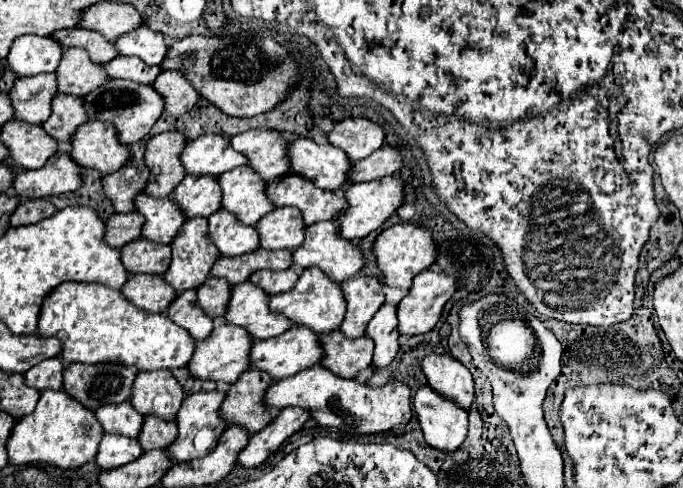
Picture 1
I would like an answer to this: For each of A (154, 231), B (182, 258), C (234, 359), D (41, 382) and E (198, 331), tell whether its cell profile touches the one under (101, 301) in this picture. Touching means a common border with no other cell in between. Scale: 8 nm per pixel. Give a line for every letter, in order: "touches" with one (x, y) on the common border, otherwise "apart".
A: apart
B: apart
C: touches (193, 352)
D: touches (61, 362)
E: touches (180, 326)

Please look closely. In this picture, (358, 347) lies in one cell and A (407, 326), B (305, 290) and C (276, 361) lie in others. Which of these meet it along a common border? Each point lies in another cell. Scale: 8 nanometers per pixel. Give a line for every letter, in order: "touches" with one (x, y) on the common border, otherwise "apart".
A: apart
B: touches (327, 332)
C: touches (321, 348)

